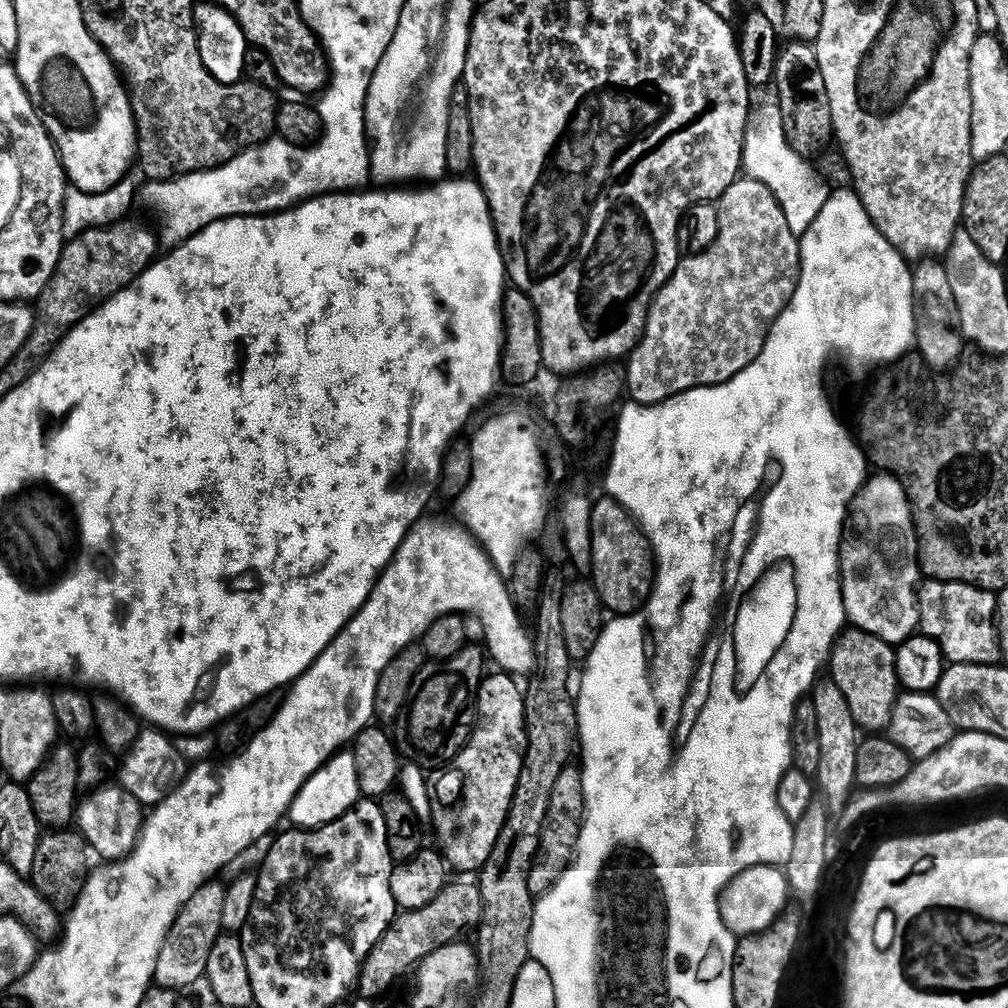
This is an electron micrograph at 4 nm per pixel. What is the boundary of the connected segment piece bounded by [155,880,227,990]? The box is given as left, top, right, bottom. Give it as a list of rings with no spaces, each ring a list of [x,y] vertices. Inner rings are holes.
[[[212,880],[195,892],[194,898],[187,903],[175,920],[175,926],[159,955],[155,983],[166,990],[186,990],[184,988],[201,980],[207,973],[213,946],[223,935],[223,908],[227,885],[220,880]]]

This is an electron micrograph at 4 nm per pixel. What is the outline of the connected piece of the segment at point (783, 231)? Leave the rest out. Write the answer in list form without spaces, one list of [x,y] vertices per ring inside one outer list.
[[[741,178],[734,181],[730,190],[726,190],[724,195],[719,197],[718,207],[719,227],[715,240],[704,251],[685,255],[681,259],[680,265],[676,267],[675,274],[670,277],[663,288],[657,291],[644,337],[627,361],[628,392],[632,395],[629,397],[637,404],[661,404],[686,390],[718,386],[722,382],[730,382],[730,378],[742,374],[742,370],[746,370],[746,366],[753,364],[758,358],[758,354],[762,354],[762,350],[768,341],[768,335],[772,333],[774,322],[782,314],[782,310],[786,310],[786,306],[792,301],[792,295],[796,292],[796,287],[800,281],[800,237],[794,234],[794,230],[784,213],[784,208],[780,205],[779,198],[762,182],[751,178]]]

